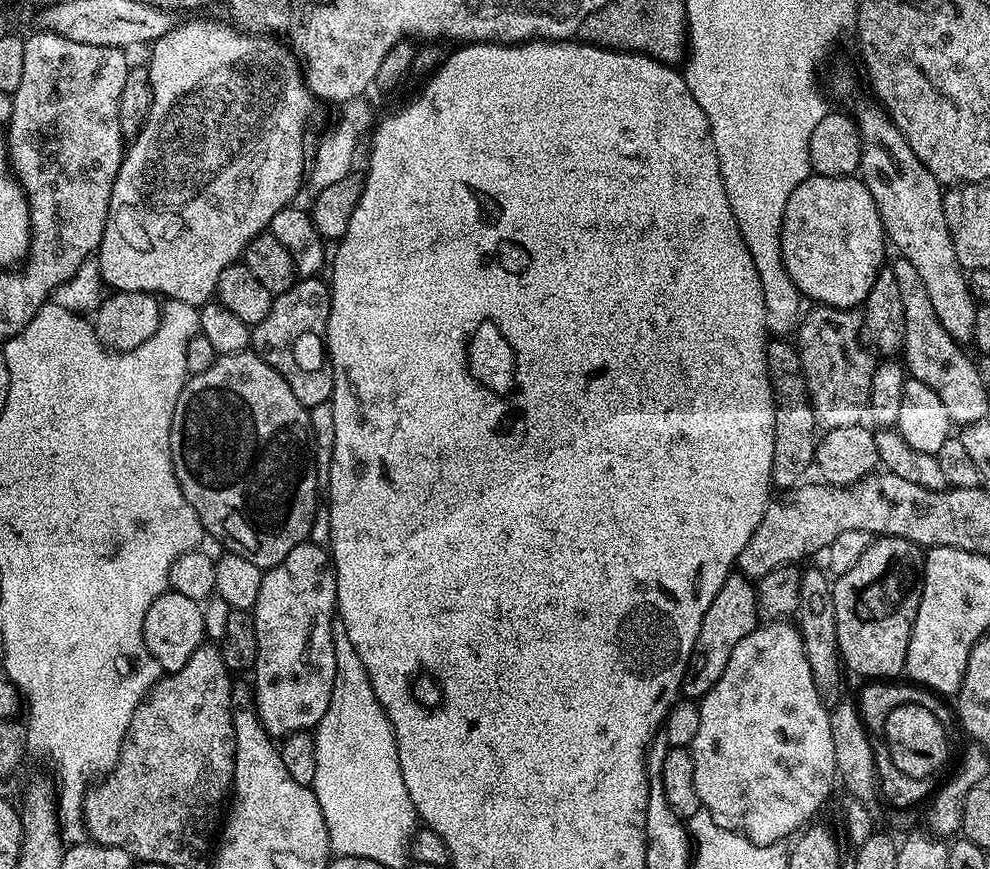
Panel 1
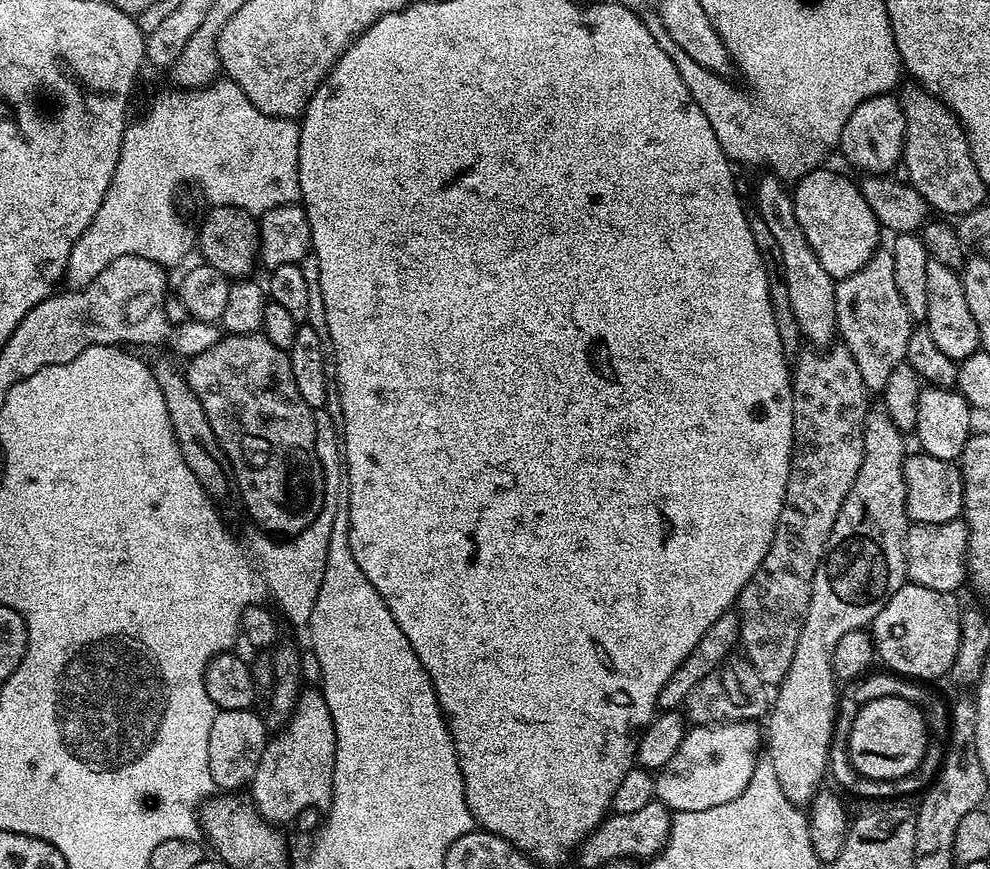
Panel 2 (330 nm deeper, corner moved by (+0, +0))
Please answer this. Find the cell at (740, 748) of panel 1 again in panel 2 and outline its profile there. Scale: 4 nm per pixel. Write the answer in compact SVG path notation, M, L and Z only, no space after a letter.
M747 720L689 727L674 758L655 773L655 799L672 812L710 810L710 806L734 802L746 790L758 763L756 755L762 752L762 732L755 727Z

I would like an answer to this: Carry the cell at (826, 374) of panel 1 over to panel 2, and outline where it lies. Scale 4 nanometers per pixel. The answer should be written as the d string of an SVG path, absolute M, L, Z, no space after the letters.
M878 250L854 274L850 274L845 280L835 281L837 318L836 326L839 339L845 348L850 350L854 362L858 362L858 370L862 373L862 382L870 390L882 390L886 381L894 371L894 366L905 363L907 344L910 342L914 329L914 321L906 310L906 302L898 290L898 282L894 280L894 258L891 251Z

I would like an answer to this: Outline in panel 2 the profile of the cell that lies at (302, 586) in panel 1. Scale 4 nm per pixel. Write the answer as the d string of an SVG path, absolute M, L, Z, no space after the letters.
M316 690L301 691L294 714L262 750L261 760L250 783L250 799L261 818L269 824L285 826L291 825L302 810L327 809L332 803L335 761L334 718L330 718L323 695Z

